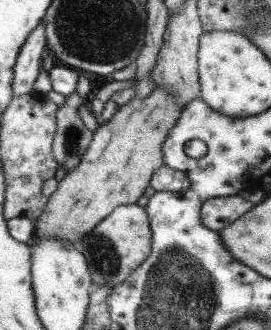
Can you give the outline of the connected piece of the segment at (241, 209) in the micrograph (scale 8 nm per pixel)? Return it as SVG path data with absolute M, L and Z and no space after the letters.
M239 195L207 200L202 206L203 225L214 232L220 232L249 212L255 205Z

